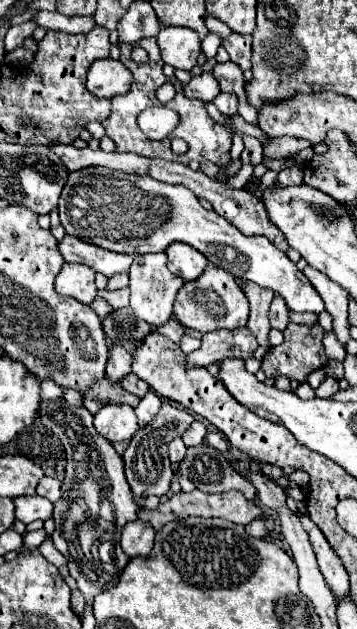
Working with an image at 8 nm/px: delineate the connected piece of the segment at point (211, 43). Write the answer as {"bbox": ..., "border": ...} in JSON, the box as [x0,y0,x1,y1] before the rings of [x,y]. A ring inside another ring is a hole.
{"bbox":[202,34,222,60],"border":[[[208,34],[204,40],[202,40],[202,52],[206,56],[206,60],[212,60],[216,56],[216,50],[218,46],[222,44],[222,38],[216,36],[216,34]]]}

